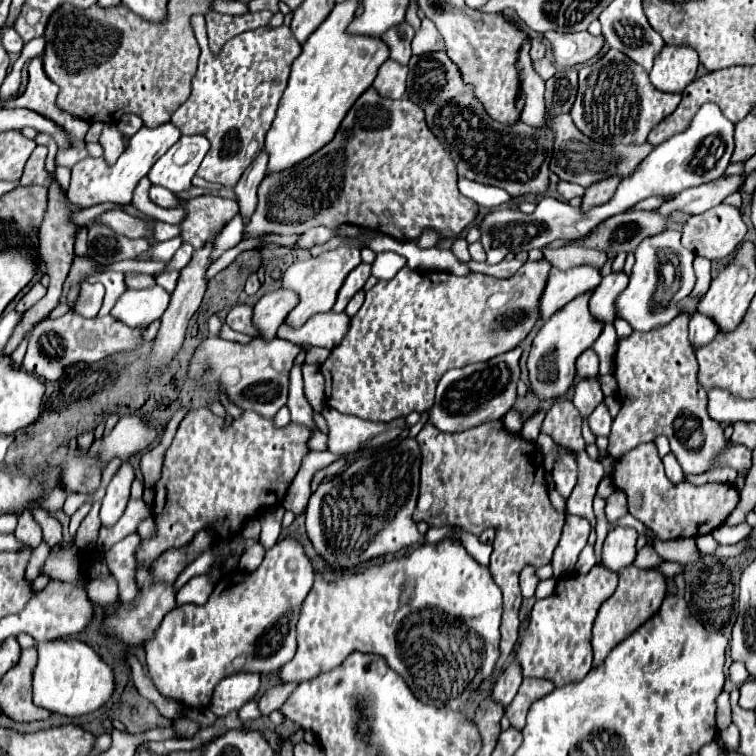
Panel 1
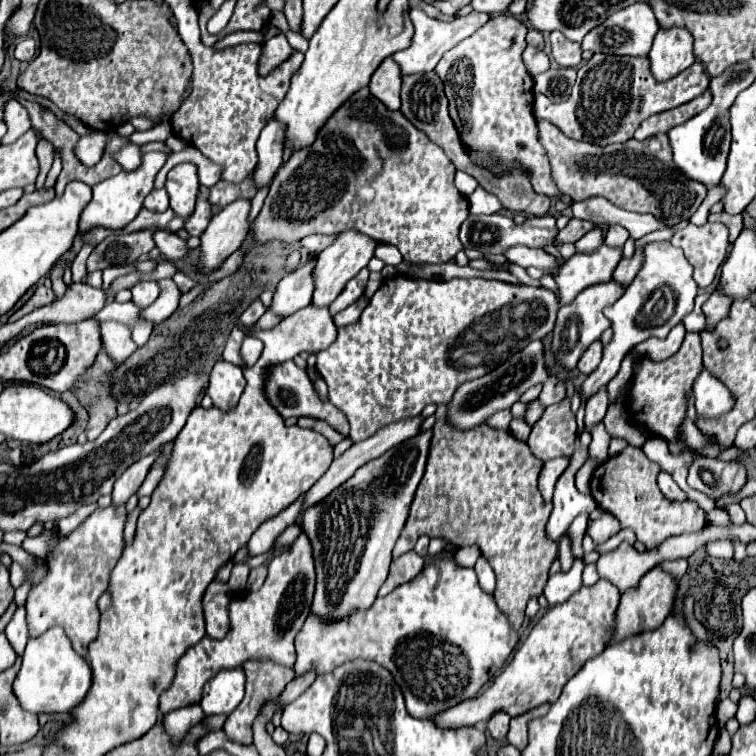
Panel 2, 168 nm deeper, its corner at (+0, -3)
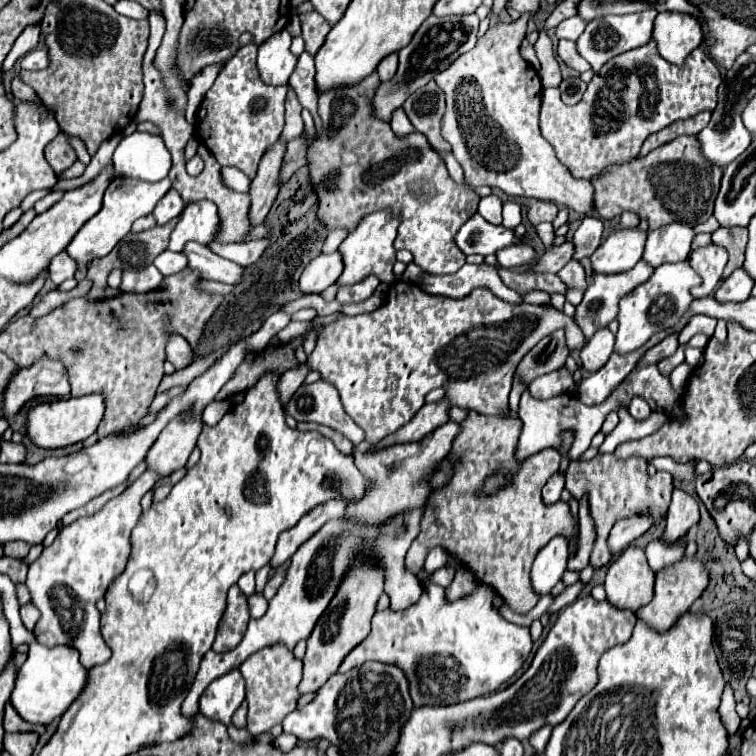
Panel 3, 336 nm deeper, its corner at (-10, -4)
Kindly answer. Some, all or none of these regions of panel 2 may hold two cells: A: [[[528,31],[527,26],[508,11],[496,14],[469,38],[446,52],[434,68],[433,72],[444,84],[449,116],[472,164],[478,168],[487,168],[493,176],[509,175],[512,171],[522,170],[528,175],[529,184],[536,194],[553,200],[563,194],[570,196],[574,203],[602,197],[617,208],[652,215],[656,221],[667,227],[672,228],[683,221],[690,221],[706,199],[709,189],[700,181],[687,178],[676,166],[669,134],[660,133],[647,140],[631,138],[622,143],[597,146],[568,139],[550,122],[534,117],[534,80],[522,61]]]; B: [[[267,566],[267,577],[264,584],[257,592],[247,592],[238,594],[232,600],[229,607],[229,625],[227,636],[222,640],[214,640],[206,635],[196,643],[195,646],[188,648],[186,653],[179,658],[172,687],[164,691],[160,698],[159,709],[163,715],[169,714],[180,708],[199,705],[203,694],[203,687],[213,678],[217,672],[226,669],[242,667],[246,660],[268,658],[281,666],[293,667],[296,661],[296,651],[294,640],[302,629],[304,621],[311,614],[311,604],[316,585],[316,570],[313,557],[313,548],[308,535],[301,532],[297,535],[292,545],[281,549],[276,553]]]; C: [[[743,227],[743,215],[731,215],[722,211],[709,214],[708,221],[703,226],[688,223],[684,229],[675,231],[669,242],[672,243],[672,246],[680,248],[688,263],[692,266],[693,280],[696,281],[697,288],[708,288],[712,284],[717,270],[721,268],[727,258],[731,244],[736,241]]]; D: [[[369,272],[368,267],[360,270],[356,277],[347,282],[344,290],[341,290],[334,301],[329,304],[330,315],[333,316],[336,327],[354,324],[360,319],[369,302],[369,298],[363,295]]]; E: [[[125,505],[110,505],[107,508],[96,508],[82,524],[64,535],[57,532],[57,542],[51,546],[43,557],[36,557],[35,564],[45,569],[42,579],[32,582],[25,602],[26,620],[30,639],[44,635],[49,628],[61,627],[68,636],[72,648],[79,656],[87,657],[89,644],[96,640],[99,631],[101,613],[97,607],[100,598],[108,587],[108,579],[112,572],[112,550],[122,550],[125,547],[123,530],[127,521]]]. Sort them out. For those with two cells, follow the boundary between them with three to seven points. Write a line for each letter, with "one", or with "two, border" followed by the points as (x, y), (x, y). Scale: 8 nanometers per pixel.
A: two, border (537, 119), (538, 139), (546, 152), (550, 164), (551, 178), (562, 194)
B: one
C: two, border (708, 221), (718, 221), (723, 224), (727, 229), (728, 243), (730, 245)
D: two, border (362, 294), (348, 305), (333, 317)
E: one

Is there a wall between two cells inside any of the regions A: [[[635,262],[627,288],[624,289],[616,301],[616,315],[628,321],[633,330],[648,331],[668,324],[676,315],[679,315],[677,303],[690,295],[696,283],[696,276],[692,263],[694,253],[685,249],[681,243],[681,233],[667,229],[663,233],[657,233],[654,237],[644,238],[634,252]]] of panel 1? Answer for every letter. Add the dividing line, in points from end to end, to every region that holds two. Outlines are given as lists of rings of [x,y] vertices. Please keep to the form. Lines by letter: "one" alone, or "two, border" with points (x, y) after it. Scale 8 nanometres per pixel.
A: one

